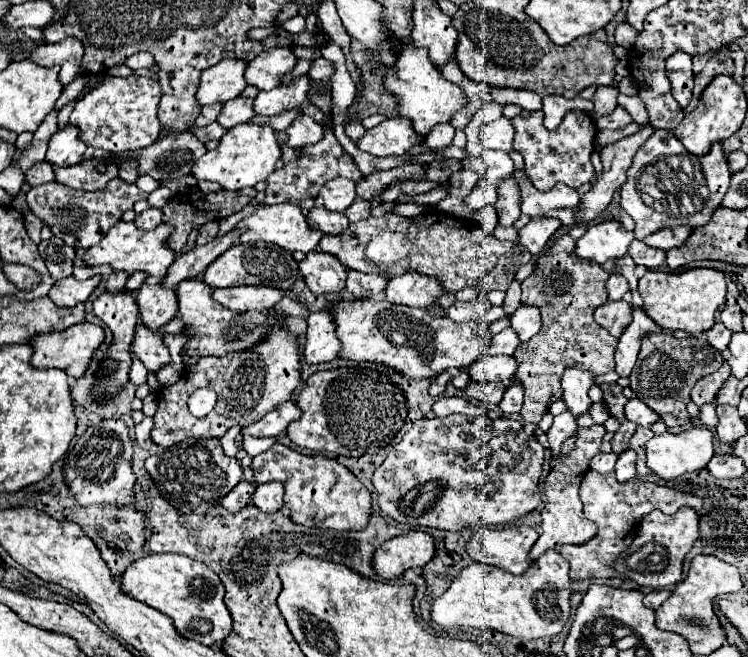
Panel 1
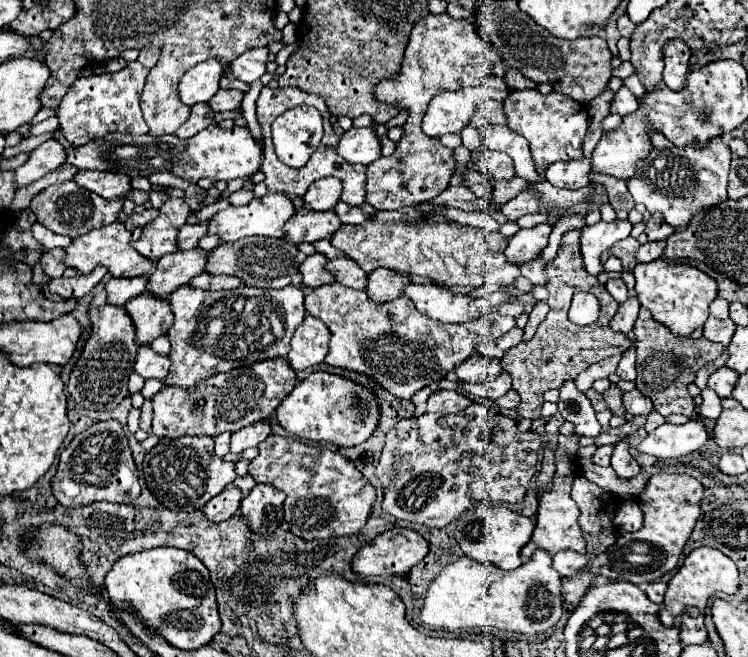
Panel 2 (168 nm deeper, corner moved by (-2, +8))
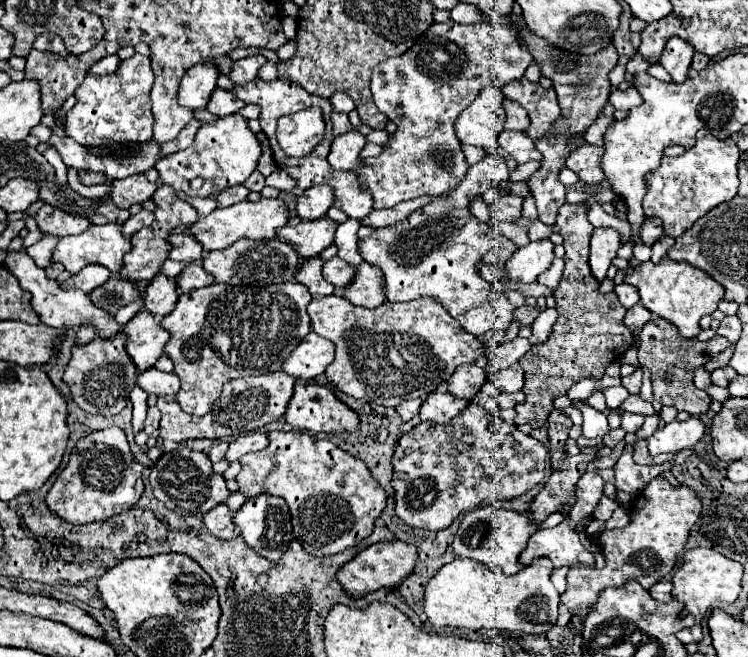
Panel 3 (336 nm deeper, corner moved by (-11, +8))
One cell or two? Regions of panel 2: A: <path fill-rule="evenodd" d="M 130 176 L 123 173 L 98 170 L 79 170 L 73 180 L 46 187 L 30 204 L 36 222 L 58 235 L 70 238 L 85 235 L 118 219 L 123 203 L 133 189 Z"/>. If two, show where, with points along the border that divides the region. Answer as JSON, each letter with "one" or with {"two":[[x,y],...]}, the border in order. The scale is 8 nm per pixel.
{"A":{"two":[[72,180],[106,199],[124,198]]}}

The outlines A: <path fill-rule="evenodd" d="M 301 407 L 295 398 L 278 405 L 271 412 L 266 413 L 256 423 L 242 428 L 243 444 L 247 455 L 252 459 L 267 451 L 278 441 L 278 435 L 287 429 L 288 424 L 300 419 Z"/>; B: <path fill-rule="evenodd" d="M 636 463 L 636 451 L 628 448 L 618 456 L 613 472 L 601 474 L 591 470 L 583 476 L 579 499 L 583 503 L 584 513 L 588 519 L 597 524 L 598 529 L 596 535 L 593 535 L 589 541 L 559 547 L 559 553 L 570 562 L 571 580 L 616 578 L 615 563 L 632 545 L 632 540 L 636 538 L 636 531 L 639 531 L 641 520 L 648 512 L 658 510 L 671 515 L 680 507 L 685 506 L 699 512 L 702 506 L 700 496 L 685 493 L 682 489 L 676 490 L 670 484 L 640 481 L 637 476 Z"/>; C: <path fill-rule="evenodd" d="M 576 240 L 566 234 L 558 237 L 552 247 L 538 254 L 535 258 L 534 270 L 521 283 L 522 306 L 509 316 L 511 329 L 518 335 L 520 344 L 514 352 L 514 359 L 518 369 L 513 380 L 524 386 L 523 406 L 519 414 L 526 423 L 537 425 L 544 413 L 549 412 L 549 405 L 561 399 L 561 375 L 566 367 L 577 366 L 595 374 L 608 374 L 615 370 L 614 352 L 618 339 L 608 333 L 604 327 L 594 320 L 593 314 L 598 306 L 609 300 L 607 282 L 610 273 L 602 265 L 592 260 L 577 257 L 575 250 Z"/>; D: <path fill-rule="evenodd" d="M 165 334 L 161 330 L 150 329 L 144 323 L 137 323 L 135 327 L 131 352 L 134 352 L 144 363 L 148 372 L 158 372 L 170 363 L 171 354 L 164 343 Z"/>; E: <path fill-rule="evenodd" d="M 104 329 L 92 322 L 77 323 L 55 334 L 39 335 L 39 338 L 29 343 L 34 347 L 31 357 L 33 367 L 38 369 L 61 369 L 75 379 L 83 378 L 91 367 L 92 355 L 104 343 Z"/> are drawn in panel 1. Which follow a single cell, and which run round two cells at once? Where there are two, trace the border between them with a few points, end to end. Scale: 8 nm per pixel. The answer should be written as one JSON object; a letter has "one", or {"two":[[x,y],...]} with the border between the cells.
{"A":{"two":[[243,435],[251,434],[254,437],[277,436]]},"B":{"two":[[612,472],[621,481],[637,477]]},"C":{"two":[[522,306],[534,306],[539,311],[541,324],[535,334],[528,340],[520,342]]},"D":"one","E":"one"}

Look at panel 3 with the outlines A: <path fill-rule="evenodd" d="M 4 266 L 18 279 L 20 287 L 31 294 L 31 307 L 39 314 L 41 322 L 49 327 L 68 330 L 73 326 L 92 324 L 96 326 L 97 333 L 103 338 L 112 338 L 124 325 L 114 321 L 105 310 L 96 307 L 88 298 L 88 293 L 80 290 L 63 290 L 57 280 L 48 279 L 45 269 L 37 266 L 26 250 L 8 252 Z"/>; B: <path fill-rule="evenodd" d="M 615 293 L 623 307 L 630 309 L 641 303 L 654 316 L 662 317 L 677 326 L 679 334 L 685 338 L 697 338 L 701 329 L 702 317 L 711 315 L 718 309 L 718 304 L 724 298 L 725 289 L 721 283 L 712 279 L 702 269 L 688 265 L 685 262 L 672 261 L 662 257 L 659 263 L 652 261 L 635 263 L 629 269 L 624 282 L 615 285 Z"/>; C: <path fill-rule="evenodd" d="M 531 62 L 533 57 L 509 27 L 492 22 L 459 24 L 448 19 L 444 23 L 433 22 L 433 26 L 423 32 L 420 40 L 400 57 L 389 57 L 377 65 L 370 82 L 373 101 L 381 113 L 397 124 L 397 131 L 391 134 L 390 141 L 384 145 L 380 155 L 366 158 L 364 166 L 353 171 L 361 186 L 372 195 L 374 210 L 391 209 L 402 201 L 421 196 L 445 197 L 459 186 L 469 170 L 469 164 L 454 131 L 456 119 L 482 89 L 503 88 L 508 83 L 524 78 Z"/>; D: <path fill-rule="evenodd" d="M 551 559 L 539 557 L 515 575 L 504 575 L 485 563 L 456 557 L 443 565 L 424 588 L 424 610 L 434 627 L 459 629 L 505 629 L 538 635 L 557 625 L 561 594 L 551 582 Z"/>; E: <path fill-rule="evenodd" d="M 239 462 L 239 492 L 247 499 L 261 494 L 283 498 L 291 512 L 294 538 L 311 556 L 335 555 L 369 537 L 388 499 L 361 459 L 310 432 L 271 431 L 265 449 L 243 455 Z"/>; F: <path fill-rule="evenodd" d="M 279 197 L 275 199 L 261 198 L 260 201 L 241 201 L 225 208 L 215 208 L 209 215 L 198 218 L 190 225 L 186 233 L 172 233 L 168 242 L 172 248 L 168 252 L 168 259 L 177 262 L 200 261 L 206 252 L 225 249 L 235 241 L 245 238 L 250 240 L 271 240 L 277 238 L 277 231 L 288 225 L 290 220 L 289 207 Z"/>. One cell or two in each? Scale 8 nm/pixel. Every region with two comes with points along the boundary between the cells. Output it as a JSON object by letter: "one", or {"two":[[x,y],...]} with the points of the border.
{"A":"one","B":{"two":[[624,282],[631,284],[637,290],[640,302]]},"C":"one","D":"one","E":"one","F":{"two":[[188,231],[198,242],[205,252]]}}

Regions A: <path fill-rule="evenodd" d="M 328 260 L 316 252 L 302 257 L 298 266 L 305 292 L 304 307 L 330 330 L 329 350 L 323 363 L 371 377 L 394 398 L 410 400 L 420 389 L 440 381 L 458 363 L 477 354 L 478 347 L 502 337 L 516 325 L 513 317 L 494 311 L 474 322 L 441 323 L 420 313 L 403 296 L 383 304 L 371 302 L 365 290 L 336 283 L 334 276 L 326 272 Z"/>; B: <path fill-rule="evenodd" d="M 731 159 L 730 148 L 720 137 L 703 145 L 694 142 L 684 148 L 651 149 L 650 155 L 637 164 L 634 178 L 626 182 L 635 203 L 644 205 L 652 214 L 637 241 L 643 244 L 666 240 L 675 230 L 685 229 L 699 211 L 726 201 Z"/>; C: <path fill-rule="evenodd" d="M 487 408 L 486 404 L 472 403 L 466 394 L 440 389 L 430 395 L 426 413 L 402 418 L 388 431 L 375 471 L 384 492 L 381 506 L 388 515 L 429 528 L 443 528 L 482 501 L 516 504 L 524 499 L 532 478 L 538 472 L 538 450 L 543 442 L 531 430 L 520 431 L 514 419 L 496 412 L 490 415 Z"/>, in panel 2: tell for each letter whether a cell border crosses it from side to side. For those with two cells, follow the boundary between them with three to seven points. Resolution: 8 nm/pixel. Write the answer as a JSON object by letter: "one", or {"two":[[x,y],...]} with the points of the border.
{"A":{"two":[[334,282],[321,284],[313,289],[304,289]]},"B":{"two":[[652,214],[657,213],[669,226],[675,229]]},"C":{"two":[[470,401],[457,413],[440,415],[430,411],[427,412]]}}

